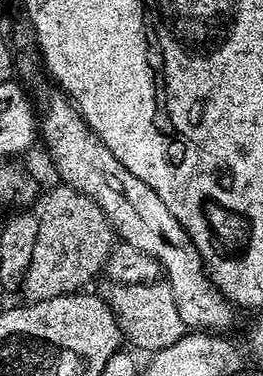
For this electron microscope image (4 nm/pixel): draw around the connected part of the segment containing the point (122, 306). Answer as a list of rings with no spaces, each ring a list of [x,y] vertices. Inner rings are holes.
[[[156,280],[129,285],[113,284],[109,288],[109,291],[104,291],[103,297],[112,308],[114,316],[117,317],[122,335],[128,341],[130,338],[138,346],[136,347],[138,351],[162,350],[167,344],[175,344],[175,340],[179,340],[187,333],[187,328],[183,324],[183,316],[179,316],[179,308],[175,308],[175,296],[168,282]]]

